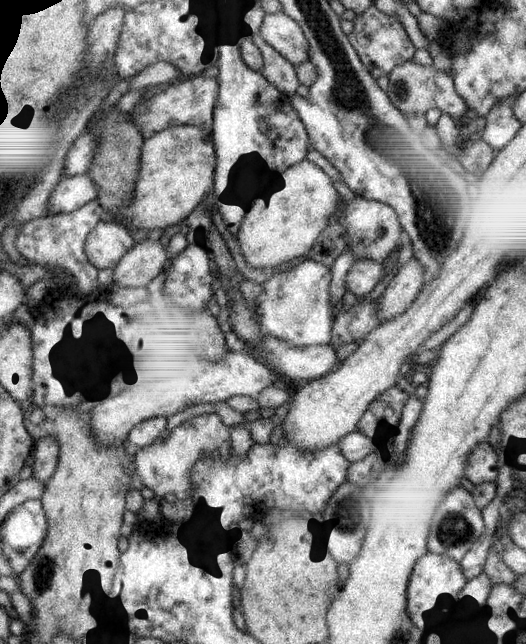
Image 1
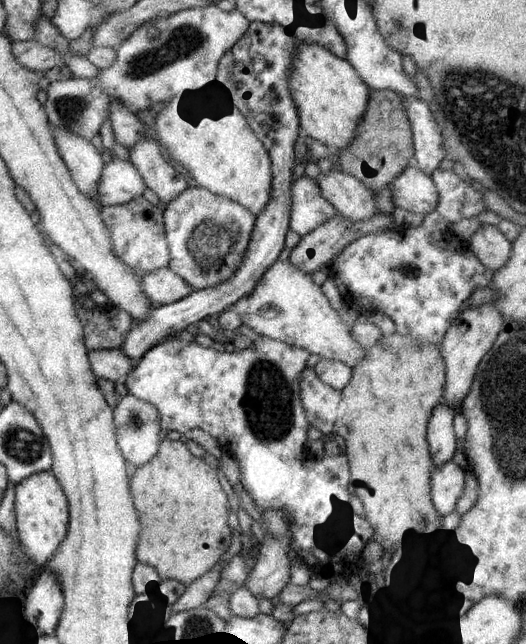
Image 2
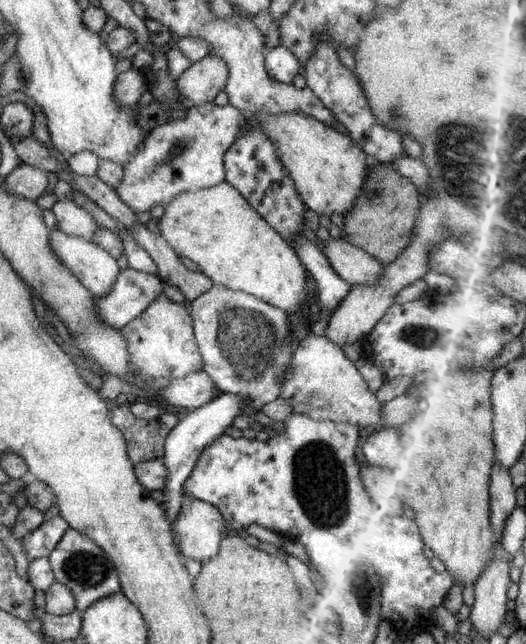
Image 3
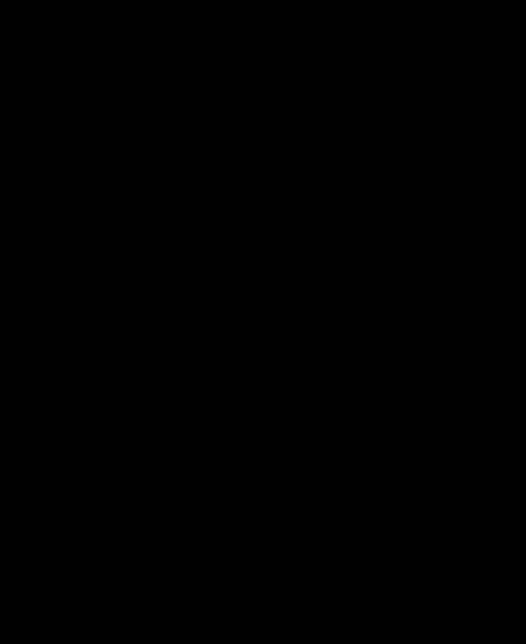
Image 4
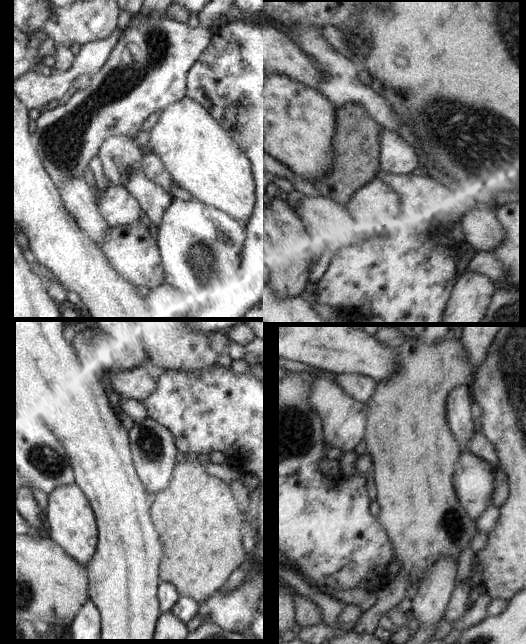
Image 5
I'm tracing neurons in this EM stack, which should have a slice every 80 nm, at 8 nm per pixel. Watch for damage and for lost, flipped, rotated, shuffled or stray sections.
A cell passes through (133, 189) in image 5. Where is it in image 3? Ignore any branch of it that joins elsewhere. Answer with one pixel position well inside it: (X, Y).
(193, 283)

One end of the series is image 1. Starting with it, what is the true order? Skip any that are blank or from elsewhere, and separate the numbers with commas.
1, 5, 2, 3

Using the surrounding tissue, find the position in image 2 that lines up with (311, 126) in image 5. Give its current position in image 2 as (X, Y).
(350, 106)

